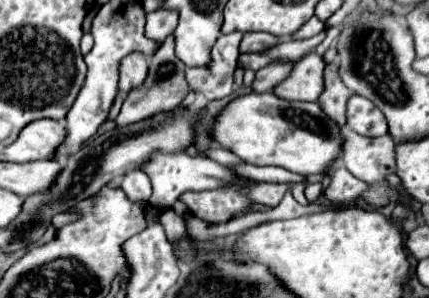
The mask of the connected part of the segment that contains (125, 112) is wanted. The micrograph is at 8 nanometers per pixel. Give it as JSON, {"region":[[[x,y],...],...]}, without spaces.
{"region":[[[171,35],[161,45],[161,49],[151,57],[149,73],[147,73],[147,79],[143,81],[143,85],[139,85],[139,89],[135,89],[133,93],[127,93],[115,123],[119,127],[123,127],[123,125],[131,125],[135,121],[143,121],[147,117],[153,117],[155,113],[169,113],[187,97],[187,93],[189,93],[189,85],[185,81],[185,65],[183,65],[183,61],[179,61],[175,57],[175,41]]]}

